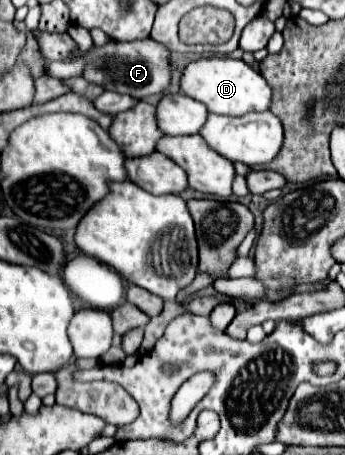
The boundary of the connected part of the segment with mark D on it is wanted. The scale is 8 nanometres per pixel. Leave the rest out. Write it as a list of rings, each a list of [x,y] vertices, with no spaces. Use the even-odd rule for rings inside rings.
[[[203,57],[197,61],[191,61],[179,79],[181,93],[187,97],[193,97],[195,101],[203,103],[209,113],[217,115],[245,115],[251,111],[265,111],[271,103],[271,87],[263,79],[261,73],[253,71],[245,61],[241,59],[229,59],[229,57]]]

